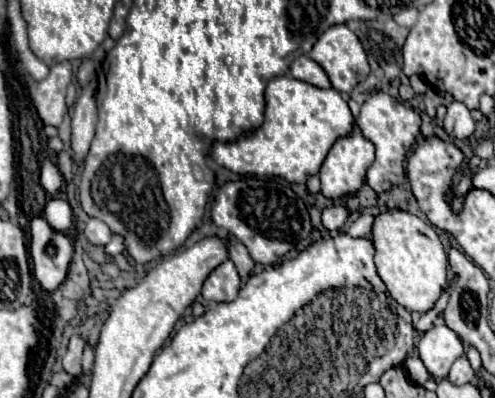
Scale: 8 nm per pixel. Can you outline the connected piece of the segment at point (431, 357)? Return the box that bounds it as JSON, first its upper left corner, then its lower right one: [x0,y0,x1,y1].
[418,324,464,380]

